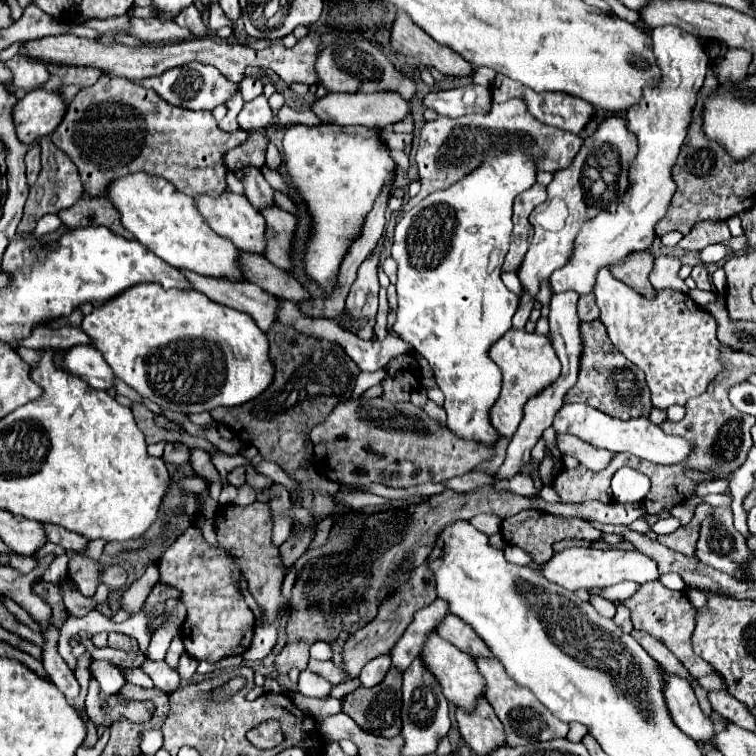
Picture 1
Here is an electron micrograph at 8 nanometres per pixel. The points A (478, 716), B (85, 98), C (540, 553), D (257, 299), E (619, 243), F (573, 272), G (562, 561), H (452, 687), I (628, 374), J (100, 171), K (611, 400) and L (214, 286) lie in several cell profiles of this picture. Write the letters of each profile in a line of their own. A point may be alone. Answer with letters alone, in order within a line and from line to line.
A
B J
C
D L
E F
G
H
I K

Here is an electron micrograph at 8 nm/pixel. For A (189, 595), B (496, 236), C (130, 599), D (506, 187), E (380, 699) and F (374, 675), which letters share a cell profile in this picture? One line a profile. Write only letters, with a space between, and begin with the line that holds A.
A
B D
C
E
F

